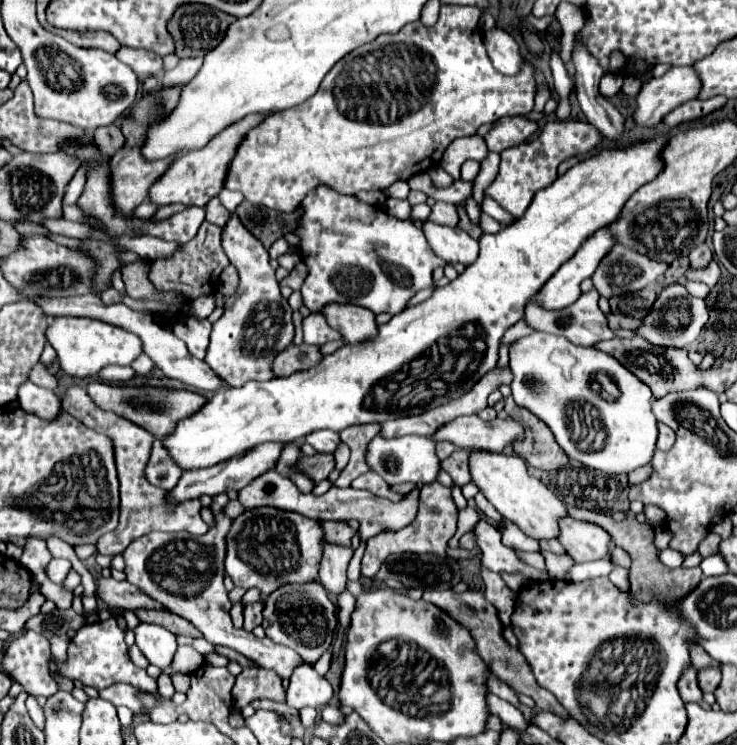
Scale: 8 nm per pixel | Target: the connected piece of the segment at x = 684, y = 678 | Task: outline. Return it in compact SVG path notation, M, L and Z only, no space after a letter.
M689 665L689 667L681 673L677 687L679 687L679 695L681 695L683 701L695 701L695 703L699 703L701 697L703 697L701 689L699 689L699 685L697 685L697 669L695 669L693 665Z

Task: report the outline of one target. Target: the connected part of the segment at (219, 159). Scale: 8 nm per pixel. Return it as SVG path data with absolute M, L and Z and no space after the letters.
M271 113L247 115L247 119L241 119L239 123L235 123L235 127L227 127L227 131L221 131L219 135L215 135L215 139L211 139L211 143L207 143L207 147L179 155L179 159L175 163L171 163L169 171L165 171L165 175L161 179L157 179L155 185L151 187L151 191L149 191L151 201L155 201L159 205L183 203L183 205L205 207L225 187L225 179L229 173L231 161L233 161L239 145L243 143L243 139L247 137L247 133L251 129L255 129L267 115L271 115Z

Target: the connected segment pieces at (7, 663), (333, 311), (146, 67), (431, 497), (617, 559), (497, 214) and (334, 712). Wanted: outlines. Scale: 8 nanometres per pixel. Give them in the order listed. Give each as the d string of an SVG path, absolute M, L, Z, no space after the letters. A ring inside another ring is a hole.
M25 631L5 649L1 673L11 677L11 681L17 681L25 693L47 699L59 691L59 685L49 669L51 659L53 653L49 641L35 631Z
M329 303L321 311L327 319L327 323L337 329L343 335L345 343L359 343L363 339L371 339L377 331L375 315L359 305L341 305L341 303Z
M119 47L119 51L115 53L115 57L119 61L123 61L125 65L129 65L133 71L137 71L137 75L141 79L149 77L149 75L157 75L163 69L163 61L159 55L155 55L153 51L147 49L133 49L133 47Z
M431 483L431 487L423 487L419 493L419 509L417 517L397 533L383 533L375 535L367 541L365 555L361 561L361 573L363 577L373 577L379 571L379 565L387 555L391 553L435 553L435 555L445 555L447 541L455 535L457 531L457 507L451 497L451 489L443 487L441 483Z
M615 546L611 550L610 559L613 563L620 565L622 567L629 569L631 566L631 558L630 558L629 554L620 547Z
M485 197L485 201L483 201L483 211L485 211L489 217L493 217L495 221L503 223L503 225L511 225L511 223L515 221L513 215L509 215L499 203L495 203L493 199L487 199L487 197Z
M325 705L321 711L321 717L327 723L343 723L343 713L339 711L337 705Z

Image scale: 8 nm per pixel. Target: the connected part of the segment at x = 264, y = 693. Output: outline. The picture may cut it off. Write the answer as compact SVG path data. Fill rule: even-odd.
M243 669L233 687L233 701L239 709L255 699L273 699L285 703L285 689L277 673L267 669Z

